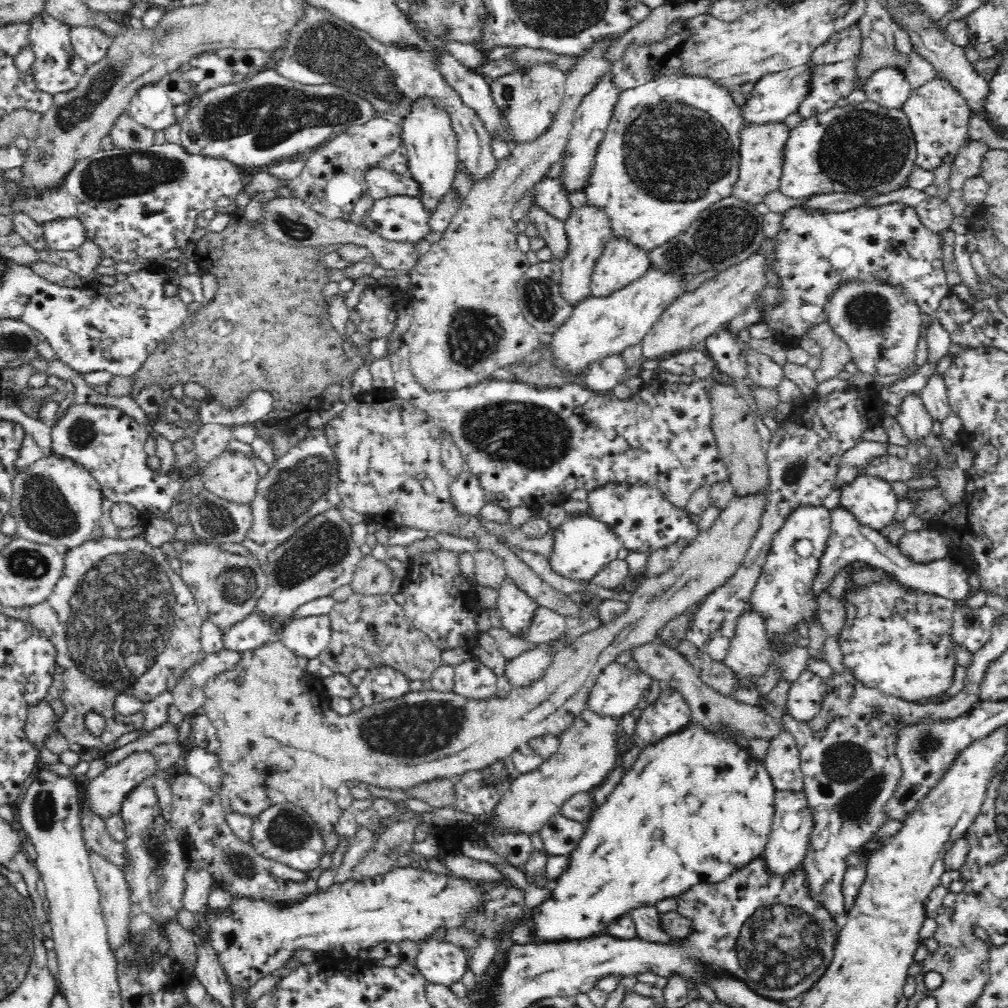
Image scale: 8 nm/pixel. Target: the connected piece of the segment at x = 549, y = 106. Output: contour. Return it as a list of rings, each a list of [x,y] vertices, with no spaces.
[[[537,63],[525,71],[514,71],[490,80],[490,89],[499,114],[505,122],[505,134],[492,138],[503,142],[507,148],[528,145],[546,135],[553,124],[554,116],[562,104],[567,75],[555,66]]]

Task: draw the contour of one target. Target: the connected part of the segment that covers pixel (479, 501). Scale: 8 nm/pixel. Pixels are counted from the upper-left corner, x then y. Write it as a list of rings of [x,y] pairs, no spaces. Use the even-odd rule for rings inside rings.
[[[468,471],[449,486],[449,501],[452,508],[464,518],[480,516],[482,508],[487,503],[480,482]]]

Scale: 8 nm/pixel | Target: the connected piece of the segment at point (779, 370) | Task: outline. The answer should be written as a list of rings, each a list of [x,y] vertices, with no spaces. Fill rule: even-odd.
[[[750,350],[747,362],[749,363],[747,382],[753,387],[760,385],[776,390],[782,384],[785,378],[783,366],[776,364],[771,357]]]

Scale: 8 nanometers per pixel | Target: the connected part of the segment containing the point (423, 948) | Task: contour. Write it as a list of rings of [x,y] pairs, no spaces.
[[[436,936],[420,941],[416,967],[427,981],[452,986],[468,972],[466,950]]]

